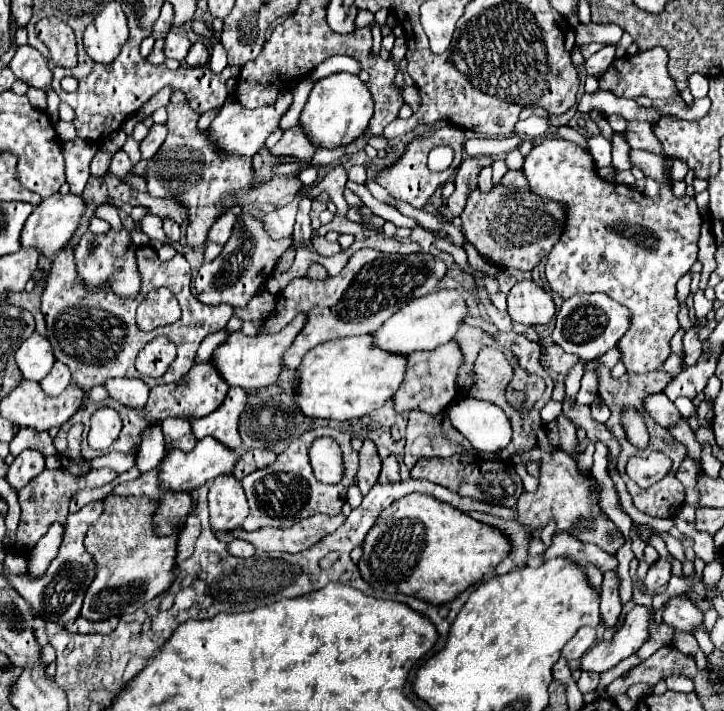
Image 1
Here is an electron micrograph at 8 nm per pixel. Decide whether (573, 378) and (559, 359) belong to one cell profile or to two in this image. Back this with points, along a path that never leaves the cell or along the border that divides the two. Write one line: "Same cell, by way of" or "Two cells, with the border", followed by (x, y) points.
Two cells, with the border (566, 376), (566, 373), (568, 373), (568, 371), (571, 370), (571, 368), (579, 360)

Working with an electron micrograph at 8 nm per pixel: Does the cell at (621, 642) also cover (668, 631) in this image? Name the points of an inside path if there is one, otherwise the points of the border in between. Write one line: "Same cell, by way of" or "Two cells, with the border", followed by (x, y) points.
Two cells, with the border (637, 653), (637, 651), (649, 638), (650, 611)

